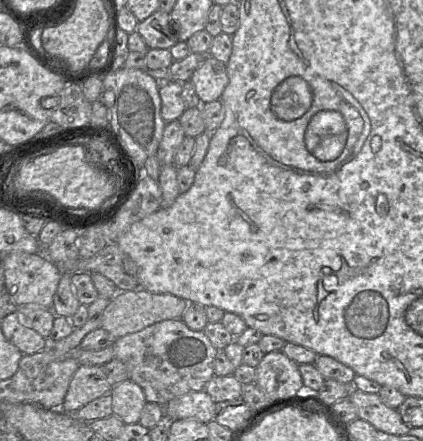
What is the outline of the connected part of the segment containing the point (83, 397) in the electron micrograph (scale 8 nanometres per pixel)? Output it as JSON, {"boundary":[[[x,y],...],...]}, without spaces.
{"boundary":[[[80,365],[73,374],[61,409],[66,413],[76,413],[89,402],[110,394],[113,386],[109,382],[104,366]]]}

